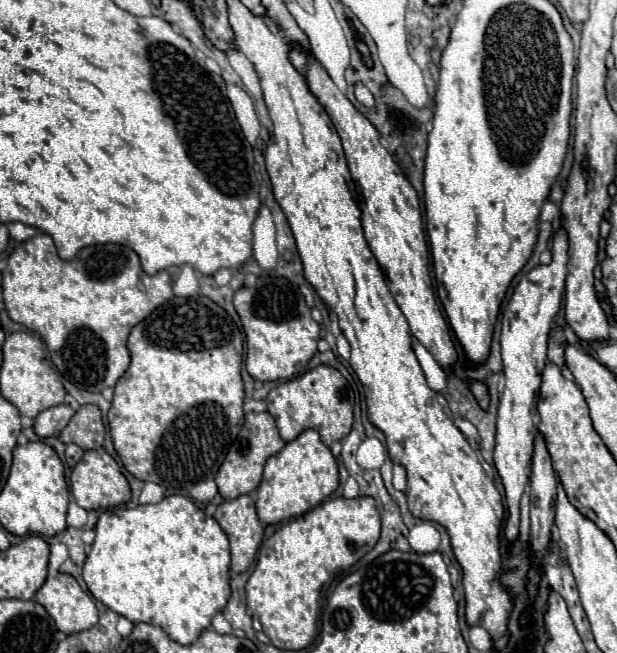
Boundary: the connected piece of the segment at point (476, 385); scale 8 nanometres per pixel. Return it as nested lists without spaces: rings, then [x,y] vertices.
[[[470,381],[470,391],[472,391],[472,395],[476,397],[478,405],[480,405],[482,409],[488,409],[488,405],[490,405],[488,387],[486,387],[482,381]]]

